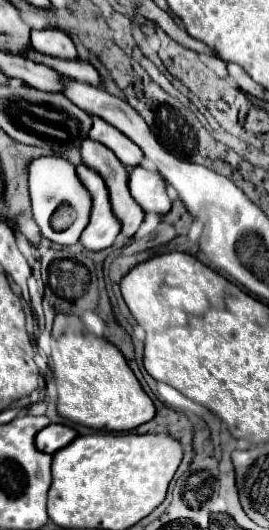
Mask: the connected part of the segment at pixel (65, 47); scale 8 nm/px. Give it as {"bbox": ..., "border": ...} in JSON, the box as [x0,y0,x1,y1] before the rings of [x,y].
{"bbox":[31,29,77,59],"border":[[[59,29],[31,31],[31,43],[33,43],[35,51],[49,55],[49,57],[57,57],[57,59],[75,59],[77,57],[77,49],[75,49],[73,41],[69,39],[67,33],[63,33]]]}

